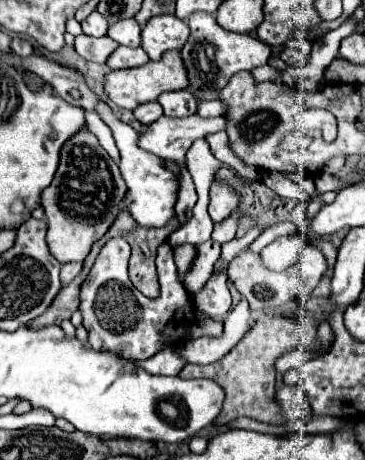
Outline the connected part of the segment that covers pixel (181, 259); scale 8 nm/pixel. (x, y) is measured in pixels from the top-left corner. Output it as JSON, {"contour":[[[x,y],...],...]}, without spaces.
{"contour":[[[178,245],[178,247],[172,247],[174,251],[174,261],[178,265],[178,273],[180,273],[180,279],[184,279],[184,275],[188,273],[192,261],[194,261],[194,255],[196,255],[196,247],[194,245]]]}

